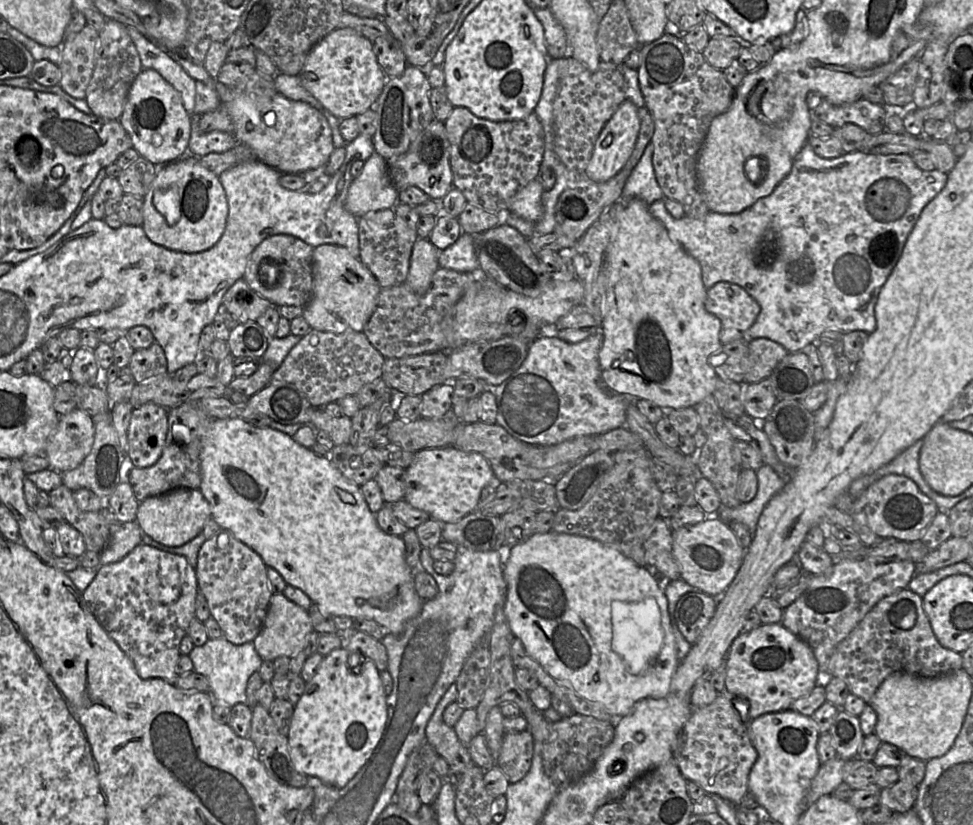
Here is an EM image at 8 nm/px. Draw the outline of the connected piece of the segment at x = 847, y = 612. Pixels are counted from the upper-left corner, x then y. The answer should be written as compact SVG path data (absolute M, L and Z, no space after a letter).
M844 559L834 565L829 574L810 575L809 585L804 593L784 609L781 624L812 649L818 662L819 671L827 671L830 658L837 645L854 630L881 599L906 589L915 574L916 564L911 560L874 564L866 559Z

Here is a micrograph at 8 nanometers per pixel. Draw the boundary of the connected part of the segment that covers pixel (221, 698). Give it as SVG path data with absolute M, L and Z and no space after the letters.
M224 636L208 639L201 646L194 646L189 653L194 670L207 677L210 684L209 693L215 702L226 703L230 707L237 703L247 703L246 687L249 677L263 662L252 642L234 644Z

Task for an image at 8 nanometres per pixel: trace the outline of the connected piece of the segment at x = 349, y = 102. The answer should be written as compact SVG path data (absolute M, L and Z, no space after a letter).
M336 28L322 38L308 53L299 77L303 88L339 119L368 110L386 82L372 42L352 28Z

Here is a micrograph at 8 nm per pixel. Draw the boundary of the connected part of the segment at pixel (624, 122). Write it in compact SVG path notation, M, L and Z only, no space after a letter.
M625 99L601 130L584 176L595 182L606 182L614 177L627 162L637 141L641 122L638 107Z

